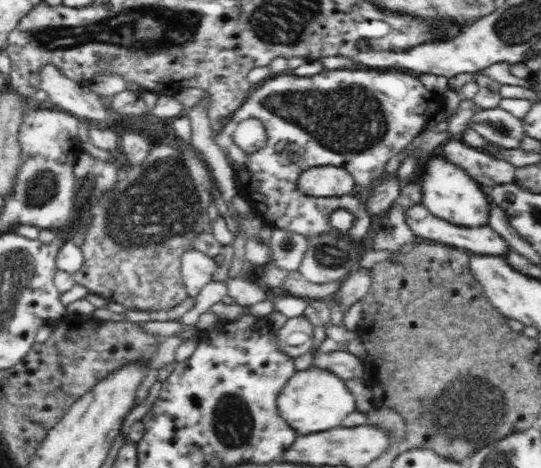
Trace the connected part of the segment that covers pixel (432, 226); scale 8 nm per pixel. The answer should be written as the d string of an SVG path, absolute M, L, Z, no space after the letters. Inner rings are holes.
M420 202L406 210L406 224L416 236L429 238L477 255L504 256L510 245L490 226L456 226L431 212Z

